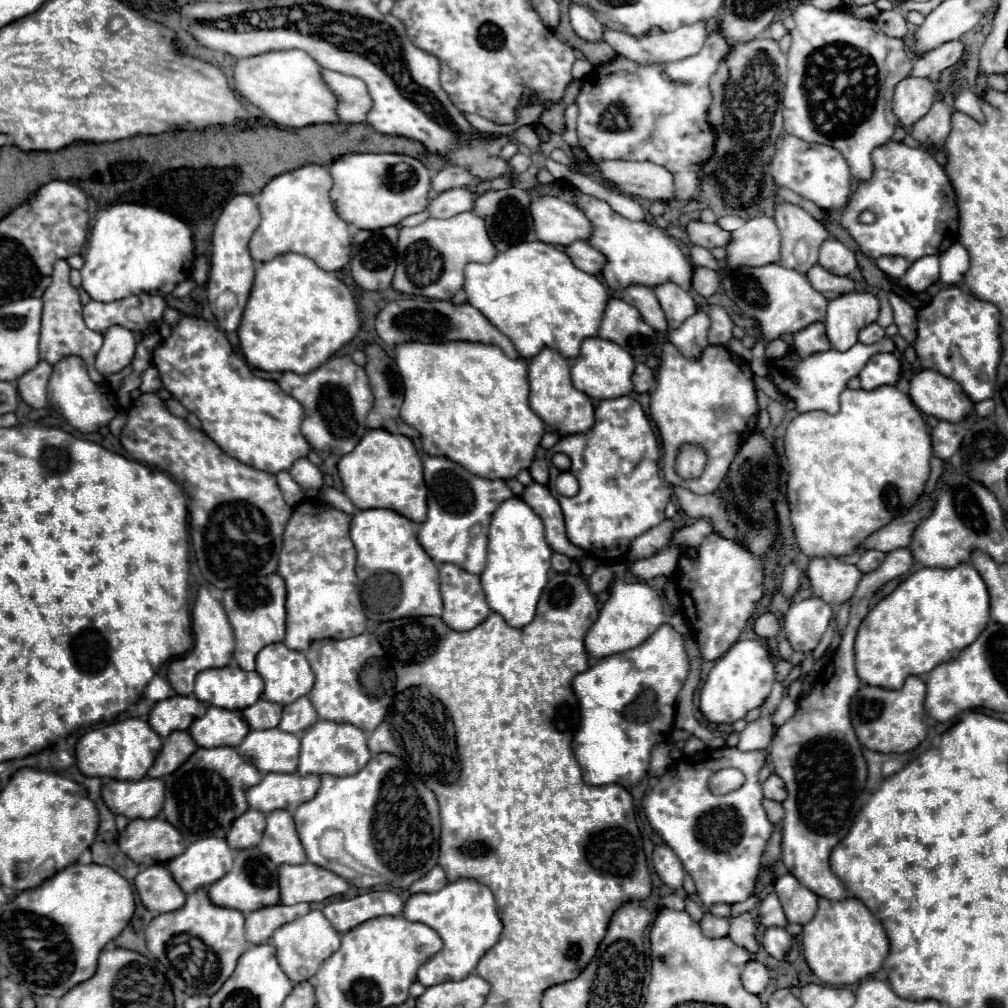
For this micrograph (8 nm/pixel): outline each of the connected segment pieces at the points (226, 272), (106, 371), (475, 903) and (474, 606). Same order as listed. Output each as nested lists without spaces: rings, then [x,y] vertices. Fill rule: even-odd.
[[[250,194],[234,196],[220,218],[216,220],[212,234],[212,268],[208,278],[208,302],[216,316],[218,328],[224,332],[234,332],[240,324],[252,282],[254,282],[254,260],[248,250],[248,242],[260,224],[260,210]]]
[[[110,326],[104,332],[104,344],[96,356],[96,368],[102,376],[110,376],[126,368],[136,350],[136,336],[124,326]]]
[[[470,878],[448,882],[442,890],[432,894],[412,894],[404,904],[404,918],[434,928],[444,942],[444,948],[418,970],[418,982],[426,988],[432,984],[442,984],[444,980],[462,980],[472,974],[478,960],[498,942],[502,932],[502,922],[498,918],[498,908],[490,888]]]
[[[456,564],[440,566],[440,590],[444,600],[442,620],[452,630],[472,630],[490,614],[480,576],[470,574]]]

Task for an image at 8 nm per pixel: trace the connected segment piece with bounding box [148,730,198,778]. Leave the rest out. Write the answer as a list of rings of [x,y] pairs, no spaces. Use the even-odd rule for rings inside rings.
[[[184,730],[184,732],[172,732],[166,740],[164,740],[164,746],[158,754],[158,758],[154,760],[152,768],[148,770],[148,776],[156,776],[156,778],[162,778],[162,776],[168,776],[172,774],[180,764],[184,764],[184,760],[196,750],[196,742],[192,740],[192,736]],[[186,750],[188,750],[188,756],[186,756]]]

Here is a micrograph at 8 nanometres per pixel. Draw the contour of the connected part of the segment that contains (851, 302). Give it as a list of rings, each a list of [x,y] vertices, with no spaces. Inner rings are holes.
[[[856,290],[856,292],[846,292],[840,294],[838,298],[828,302],[826,310],[826,332],[828,340],[832,342],[834,348],[850,348],[856,344],[856,332],[860,328],[876,322],[880,314],[880,300],[874,292],[866,290]]]

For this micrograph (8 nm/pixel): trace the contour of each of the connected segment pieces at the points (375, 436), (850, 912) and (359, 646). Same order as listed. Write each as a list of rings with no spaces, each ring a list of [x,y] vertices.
[[[368,430],[360,444],[346,456],[338,460],[338,474],[344,484],[344,494],[352,500],[352,504],[358,510],[370,510],[370,508],[388,508],[394,510],[408,520],[420,524],[424,522],[426,516],[426,488],[424,488],[424,478],[422,478],[422,460],[412,444],[410,438],[406,436],[394,436],[384,430]]]
[[[854,896],[844,900],[818,898],[816,916],[804,924],[802,946],[810,970],[822,982],[832,986],[856,984],[858,980],[872,976],[882,968],[882,962],[888,956],[888,938],[880,920],[876,920],[872,912]]]
[[[366,632],[346,640],[314,640],[306,658],[316,674],[308,698],[322,720],[348,720],[364,732],[372,732],[384,720],[394,696],[396,674],[388,666],[376,634]]]

